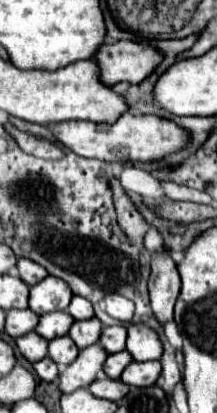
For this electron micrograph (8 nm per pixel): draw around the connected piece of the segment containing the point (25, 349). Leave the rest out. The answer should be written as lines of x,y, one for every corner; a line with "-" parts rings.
34,331
32,333
26,333
22,337
16,339
16,345
20,349
20,353
30,361
30,363
36,363
40,359
44,359
48,355
48,341
44,341
40,335
36,335

